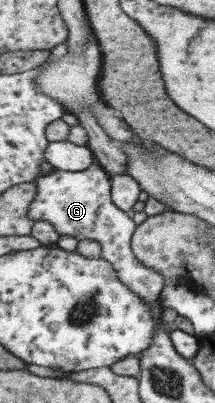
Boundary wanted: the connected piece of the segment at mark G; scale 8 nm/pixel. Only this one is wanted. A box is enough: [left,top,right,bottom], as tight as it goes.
[29,163,167,319]

